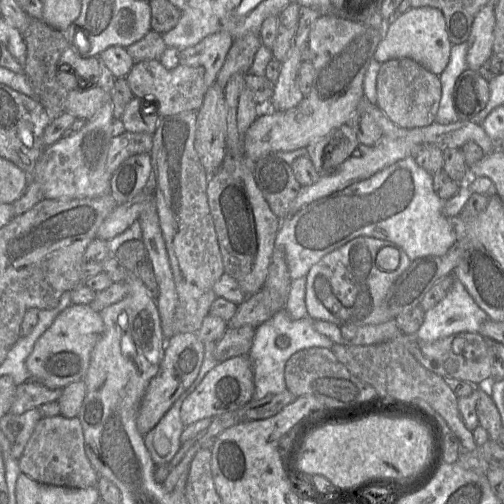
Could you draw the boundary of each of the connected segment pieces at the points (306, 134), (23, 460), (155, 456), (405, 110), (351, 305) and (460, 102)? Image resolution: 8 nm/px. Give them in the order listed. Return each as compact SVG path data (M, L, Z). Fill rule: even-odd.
M321 15L312 25L308 37L308 49L312 53L314 68L313 82L309 94L295 108L283 111L263 111L246 132L244 149L247 158L256 163L259 159L283 151L291 152L299 148L306 148L317 139L329 134L343 124L349 124L353 114L360 109L360 102L364 97L364 77L370 61L380 43L385 37L389 21L382 20L381 30L377 30L362 22L340 15Z
M61 414L40 418L18 459L18 465L23 474L48 485L85 489L96 486L99 478L85 453L80 420Z
M182 394L158 424L143 436L144 444L155 465L170 464L181 447L180 436L185 429L180 409L187 394Z
M410 58L391 59L381 64L377 76L377 105L397 126L405 129L433 124L441 99L441 82L435 75Z
M361 236L322 257L308 271L305 285L307 314L313 320L336 325L377 325L394 319L387 306L387 294L411 260L397 244L374 237ZM392 247L399 252L399 265L393 271L381 270L376 262L378 251Z
M467 68L457 78L453 90L453 106L459 121L471 121L486 107L489 98L489 82Z

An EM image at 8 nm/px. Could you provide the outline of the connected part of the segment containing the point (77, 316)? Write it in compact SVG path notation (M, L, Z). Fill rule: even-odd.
M71 304L63 310L53 324L37 340L30 355L26 359L26 367L32 376L49 381L59 387L84 380L90 364L92 350L105 330L100 312L93 310L90 305Z

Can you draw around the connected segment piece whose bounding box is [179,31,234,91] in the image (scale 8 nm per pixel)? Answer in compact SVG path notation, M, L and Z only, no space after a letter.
M227 31L209 35L197 45L180 50L180 64L202 68L207 91L217 82L217 76L233 42L234 37Z

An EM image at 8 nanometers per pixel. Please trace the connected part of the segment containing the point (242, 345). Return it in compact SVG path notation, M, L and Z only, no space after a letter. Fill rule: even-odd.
M245 325L239 328L228 327L216 343L214 357L219 363L235 356L247 356L252 346L256 328Z

